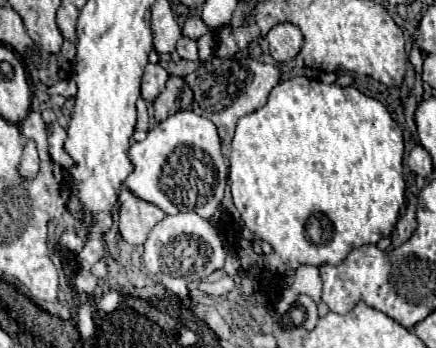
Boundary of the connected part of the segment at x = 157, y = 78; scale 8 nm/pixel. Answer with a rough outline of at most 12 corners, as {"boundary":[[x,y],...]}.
{"boundary":[[161,65],[145,67],[141,97],[155,101],[169,75]]}

